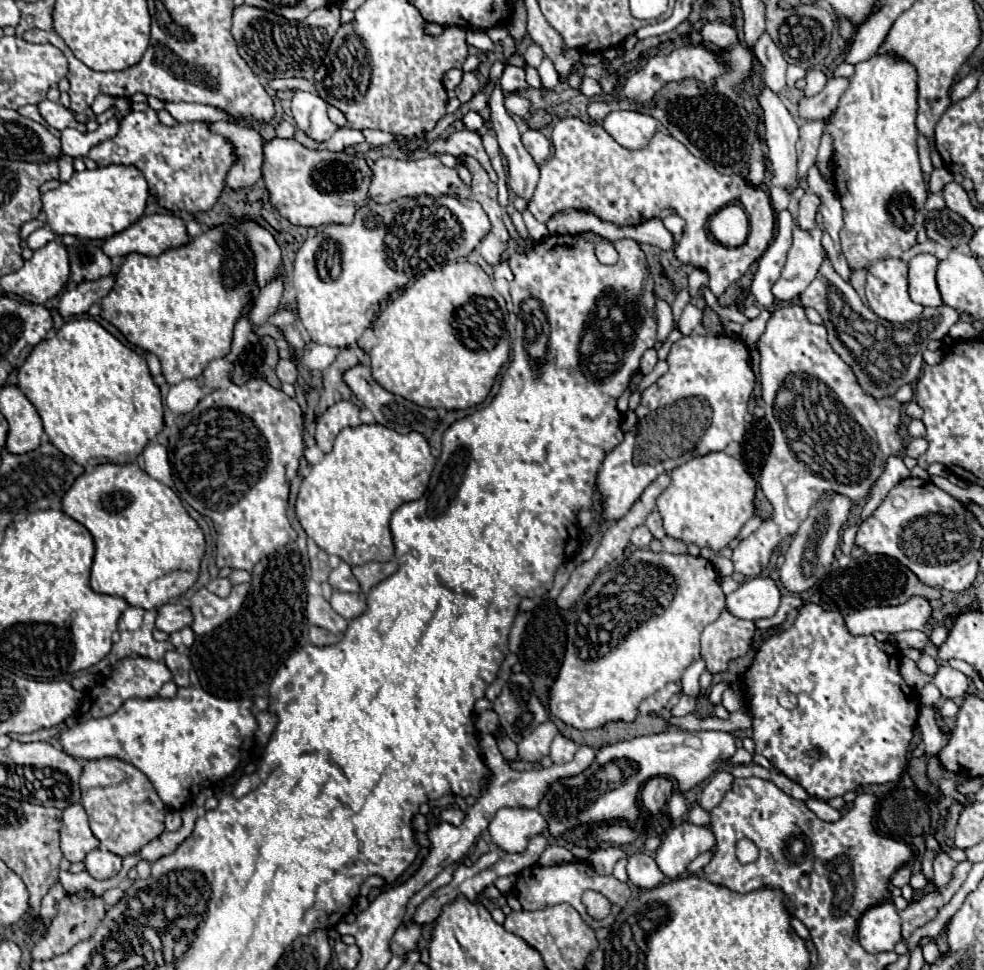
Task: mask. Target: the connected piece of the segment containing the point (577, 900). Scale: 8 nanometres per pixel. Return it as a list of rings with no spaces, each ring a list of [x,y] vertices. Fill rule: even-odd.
[[[569,862],[569,864],[557,864],[557,866],[529,866],[529,868],[525,868],[523,872],[517,874],[515,888],[517,888],[517,898],[519,898],[521,906],[523,906],[523,910],[531,910],[531,912],[533,910],[545,910],[545,908],[555,906],[559,902],[567,902],[567,904],[571,904],[581,914],[581,918],[593,930],[611,926],[613,924],[613,918],[623,910],[623,906],[627,904],[627,900],[631,896],[629,884],[623,884],[623,882],[619,882],[613,876],[601,876],[601,874],[597,874],[591,868],[591,864],[587,864],[587,862]],[[585,890],[597,890],[597,892],[605,894],[611,900],[613,908],[611,908],[611,914],[605,920],[597,922],[597,920],[589,918],[589,914],[587,914],[587,910],[585,910],[585,906],[581,902],[581,894]]]

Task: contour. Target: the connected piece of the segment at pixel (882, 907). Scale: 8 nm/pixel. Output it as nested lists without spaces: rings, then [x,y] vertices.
[[[883,902],[869,908],[859,922],[859,944],[867,952],[893,950],[901,940],[901,918],[893,902]]]

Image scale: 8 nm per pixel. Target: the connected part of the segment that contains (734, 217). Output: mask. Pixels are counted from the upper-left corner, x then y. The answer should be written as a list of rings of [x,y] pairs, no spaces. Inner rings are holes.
[[[727,204],[709,218],[709,234],[723,246],[741,246],[747,238],[747,214],[739,204]]]

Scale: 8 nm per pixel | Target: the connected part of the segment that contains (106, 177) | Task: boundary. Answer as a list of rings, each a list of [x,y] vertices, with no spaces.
[[[107,166],[95,170],[73,172],[69,182],[41,196],[43,220],[55,234],[71,234],[75,238],[109,238],[125,226],[137,222],[147,206],[149,188],[145,176],[135,166]]]

